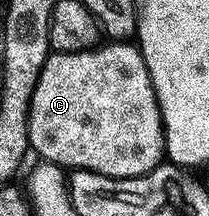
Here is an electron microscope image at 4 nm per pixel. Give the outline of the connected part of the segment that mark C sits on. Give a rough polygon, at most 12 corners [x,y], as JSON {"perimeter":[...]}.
{"perimeter":[[140,47],[50,55],[30,149],[139,178],[166,163]]}

